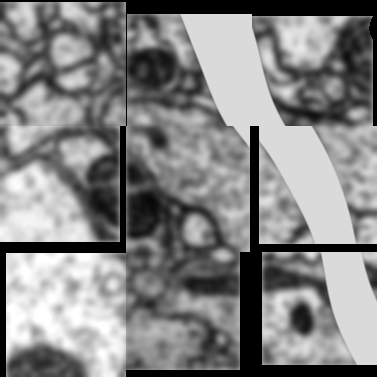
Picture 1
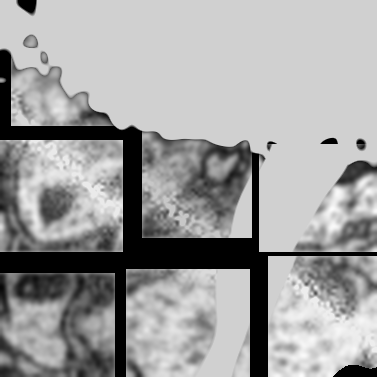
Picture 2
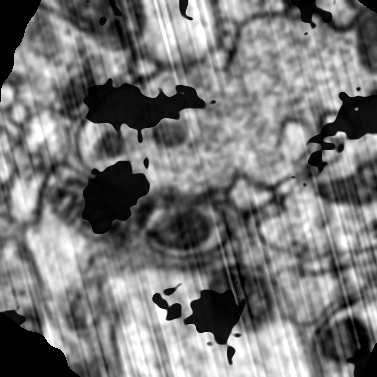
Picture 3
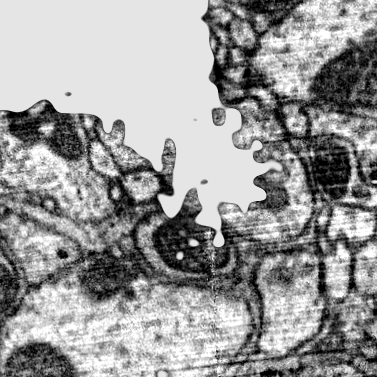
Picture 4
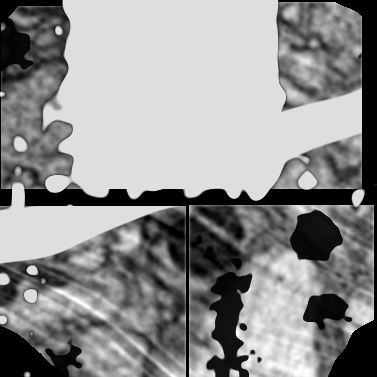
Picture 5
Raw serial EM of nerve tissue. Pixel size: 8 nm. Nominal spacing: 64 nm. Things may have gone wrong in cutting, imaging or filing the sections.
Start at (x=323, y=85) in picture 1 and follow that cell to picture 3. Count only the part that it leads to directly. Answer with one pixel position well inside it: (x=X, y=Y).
(x=232, y=8)

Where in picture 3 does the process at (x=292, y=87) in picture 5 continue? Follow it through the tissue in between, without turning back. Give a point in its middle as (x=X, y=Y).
(x=24, y=189)

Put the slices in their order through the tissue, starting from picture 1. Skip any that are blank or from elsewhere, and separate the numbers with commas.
1, 5, 4, 2, 3

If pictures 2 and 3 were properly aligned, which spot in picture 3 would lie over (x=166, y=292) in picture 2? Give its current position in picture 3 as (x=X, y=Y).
(x=174, y=279)

